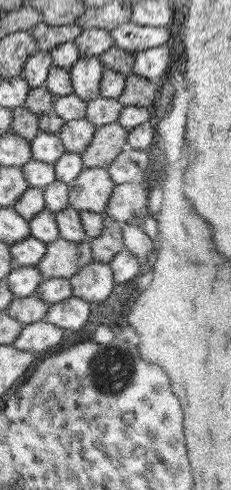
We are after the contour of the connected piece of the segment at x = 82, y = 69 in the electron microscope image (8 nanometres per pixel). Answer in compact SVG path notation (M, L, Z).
M81 57L69 72L73 93L86 102L94 100L100 94L100 80L105 69L98 57Z

